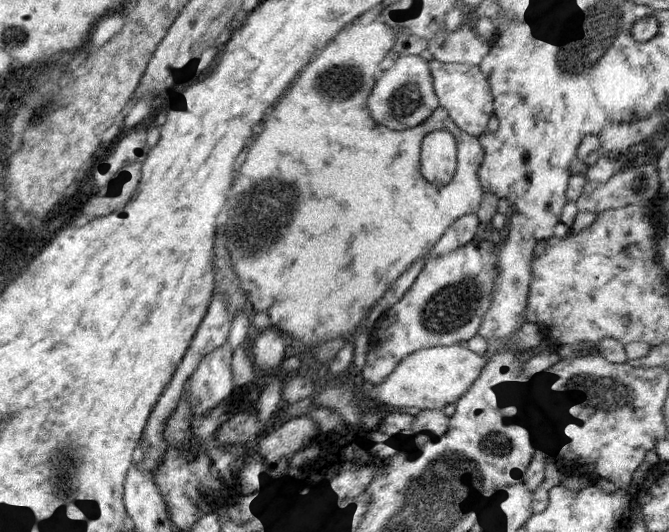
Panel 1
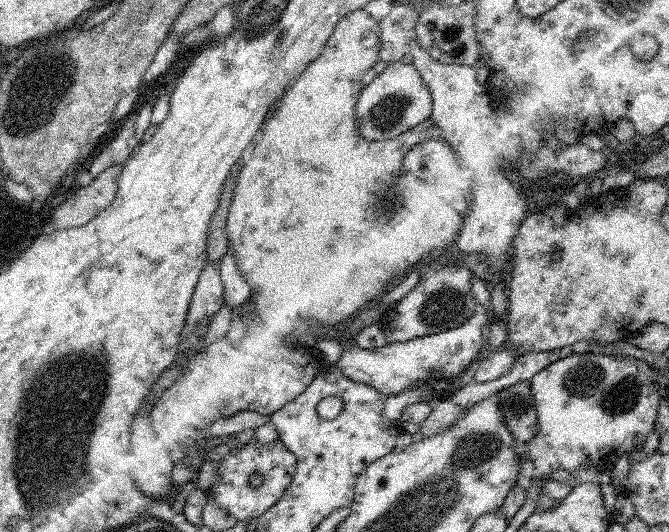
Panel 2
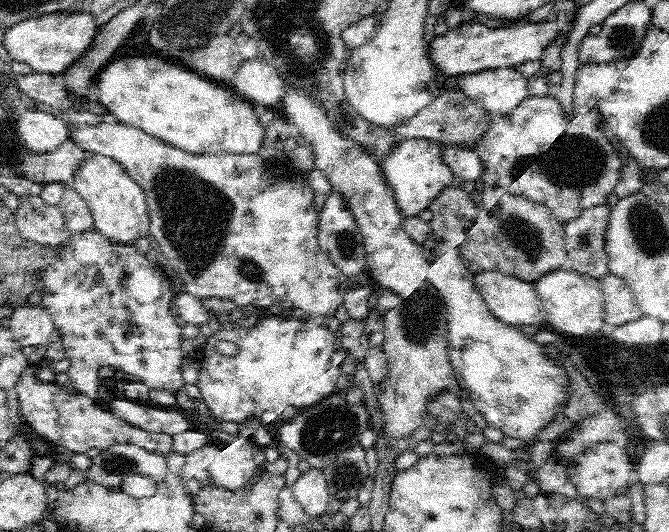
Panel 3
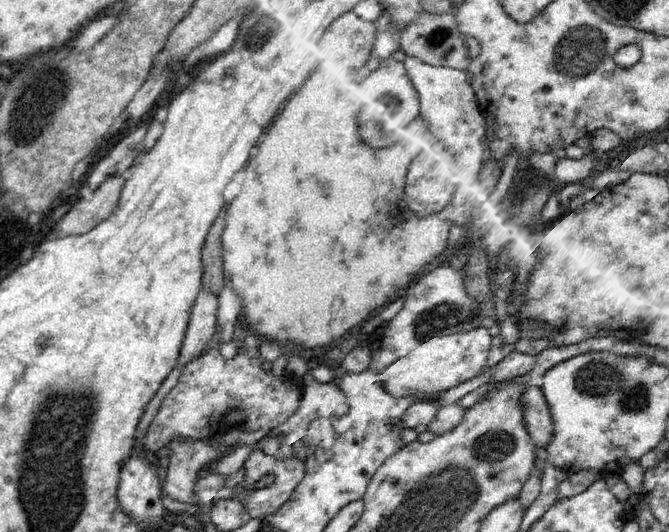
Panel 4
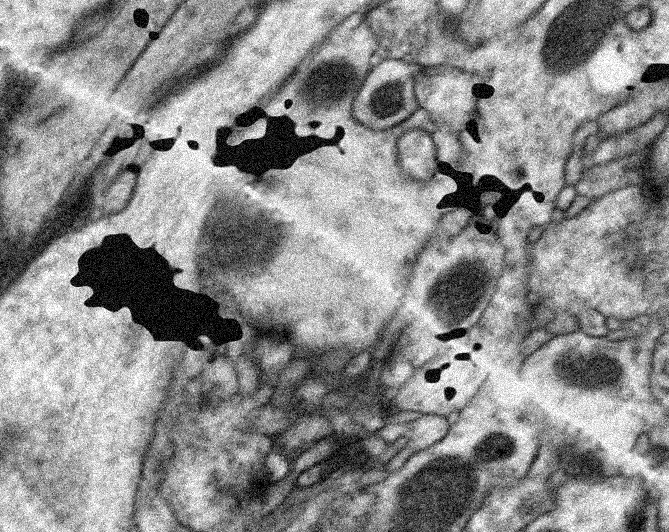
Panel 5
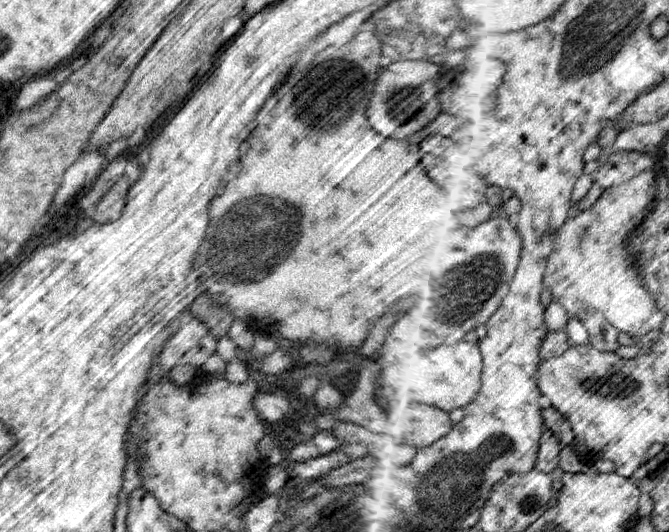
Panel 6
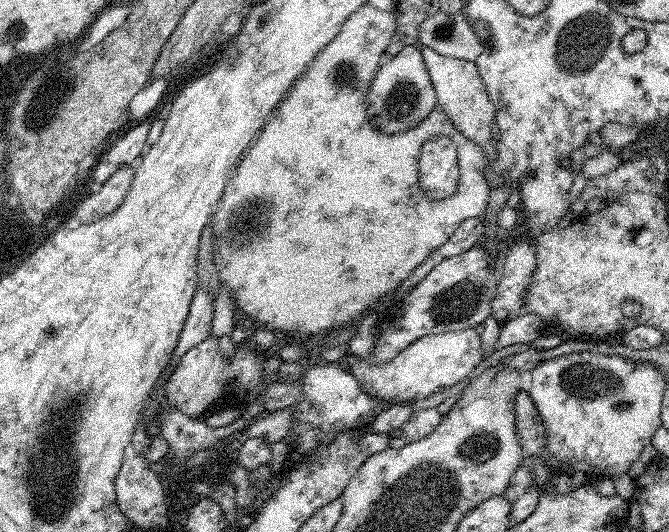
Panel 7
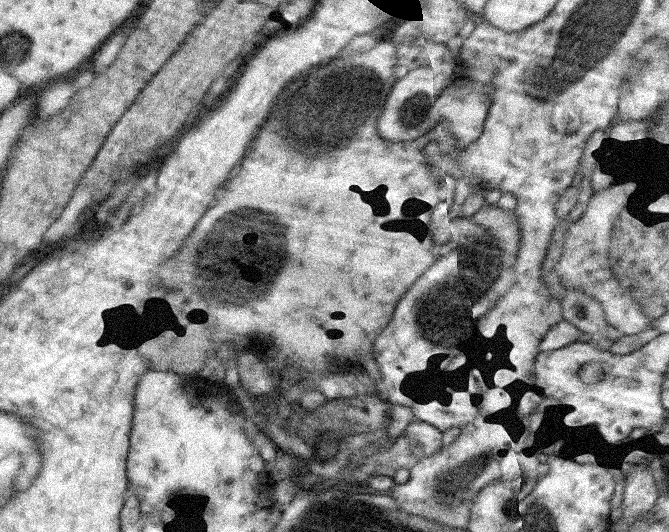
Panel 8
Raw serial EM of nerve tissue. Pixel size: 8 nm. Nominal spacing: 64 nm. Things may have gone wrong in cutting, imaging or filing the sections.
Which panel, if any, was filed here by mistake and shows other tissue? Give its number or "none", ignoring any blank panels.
3

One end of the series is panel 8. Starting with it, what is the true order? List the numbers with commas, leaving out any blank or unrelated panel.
8, 6, 5, 1, 7, 4, 2

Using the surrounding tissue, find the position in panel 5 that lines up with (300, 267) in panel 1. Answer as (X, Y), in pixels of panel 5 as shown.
(298, 273)

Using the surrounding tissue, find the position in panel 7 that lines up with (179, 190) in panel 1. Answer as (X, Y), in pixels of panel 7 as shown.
(169, 198)

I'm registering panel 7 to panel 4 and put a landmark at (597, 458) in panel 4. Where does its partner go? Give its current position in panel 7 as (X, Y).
(583, 462)

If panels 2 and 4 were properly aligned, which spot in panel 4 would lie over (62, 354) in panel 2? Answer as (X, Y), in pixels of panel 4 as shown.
(61, 363)

